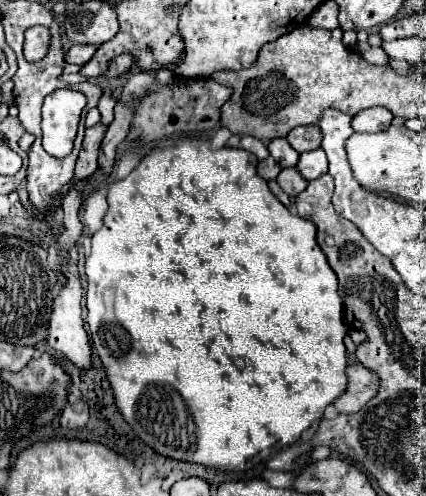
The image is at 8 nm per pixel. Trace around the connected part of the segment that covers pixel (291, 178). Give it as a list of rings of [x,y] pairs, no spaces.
[[[290,167],[290,169],[282,169],[280,175],[276,177],[278,185],[290,195],[290,197],[296,197],[298,193],[302,193],[302,189],[306,189],[308,181],[298,173],[296,167]]]

